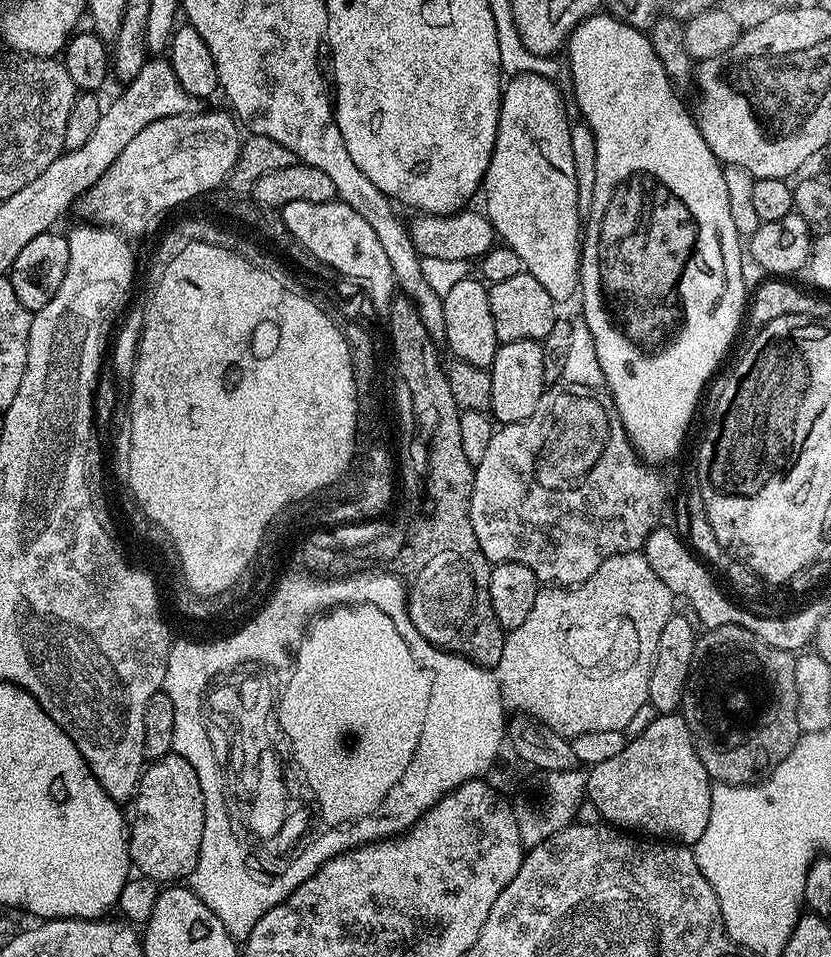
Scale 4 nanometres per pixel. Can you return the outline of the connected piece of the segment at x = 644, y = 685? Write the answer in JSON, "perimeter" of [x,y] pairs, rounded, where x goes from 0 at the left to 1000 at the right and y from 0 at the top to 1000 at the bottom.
{"perimeter":[[[755,577],[729,583],[720,596],[705,608],[693,611],[692,614],[676,614],[673,612],[659,612],[645,620],[643,634],[639,635],[633,650],[628,654],[615,657],[606,666],[604,675],[604,688],[597,695],[594,701],[602,712],[602,726],[613,741],[626,746],[634,746],[643,752],[650,752],[662,763],[681,770],[691,770],[696,767],[710,767],[715,763],[739,763],[751,765],[755,757],[769,746],[780,736],[780,718],[782,717],[782,704],[785,693],[792,679],[792,667],[797,667],[797,654],[811,643],[811,624],[809,618],[782,596],[777,583],[770,577]]]}

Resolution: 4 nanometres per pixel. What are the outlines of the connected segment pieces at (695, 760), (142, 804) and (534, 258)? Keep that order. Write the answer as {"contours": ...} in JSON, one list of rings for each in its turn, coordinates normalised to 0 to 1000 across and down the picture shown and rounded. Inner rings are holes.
{"contours":[[[[794,746],[788,750],[791,752],[782,753],[762,773],[759,770],[752,776],[744,792],[729,792],[729,796],[720,796],[706,804],[705,835],[718,842],[723,858],[742,866],[781,869],[785,876],[807,876],[815,882],[835,884],[850,868],[850,859],[854,859],[858,816],[850,800],[845,800],[845,792],[840,792],[838,777],[822,747]]],[[[203,788],[193,794],[184,794],[168,810],[168,820],[164,823],[161,841],[164,850],[156,853],[154,870],[154,897],[158,906],[170,915],[202,926],[208,922],[221,922],[230,916],[231,910],[238,905],[241,885],[243,884],[247,843],[244,830],[239,823],[238,809],[235,801],[214,789]]],[[[633,76],[615,80],[605,89],[599,140],[580,193],[580,217],[598,248],[628,270],[633,283],[647,290],[664,313],[677,316],[687,309],[690,312],[698,300],[700,218],[696,211],[696,190],[691,186],[691,160],[686,157],[688,130],[679,118],[679,104],[667,88],[655,79]]]]}

